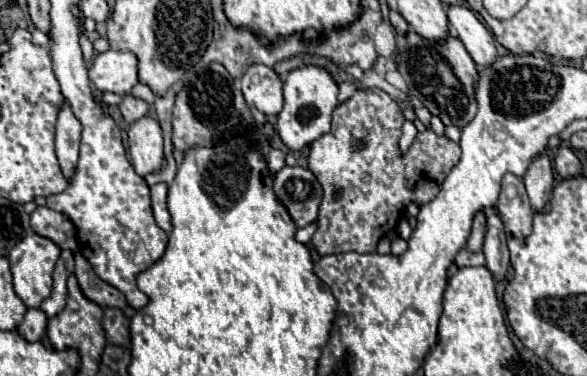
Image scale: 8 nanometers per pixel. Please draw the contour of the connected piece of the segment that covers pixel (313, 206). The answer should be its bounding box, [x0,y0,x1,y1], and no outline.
[273,165,323,227]

